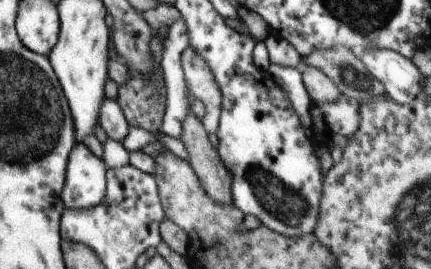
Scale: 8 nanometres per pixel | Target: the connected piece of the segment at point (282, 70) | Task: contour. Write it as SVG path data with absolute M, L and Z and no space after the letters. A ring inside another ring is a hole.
M270 63L267 71L272 73L272 78L279 81L280 87L287 92L290 97L291 104L295 105L295 111L299 115L300 124L303 125L304 132L307 133L309 139L313 136L311 131L310 117L308 114L311 100L302 85L301 73L299 69L292 67L280 67Z

